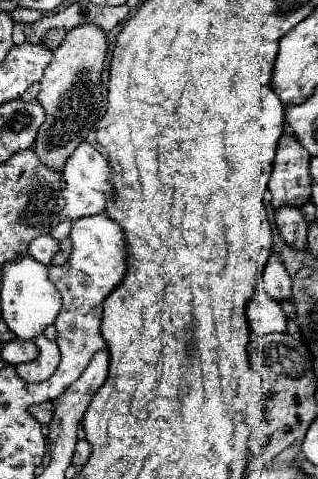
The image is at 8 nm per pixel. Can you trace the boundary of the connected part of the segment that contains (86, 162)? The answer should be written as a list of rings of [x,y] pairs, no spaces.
[[[81,143],[75,153],[67,159],[61,179],[61,193],[65,199],[65,207],[61,211],[61,219],[79,219],[89,215],[99,215],[107,209],[107,203],[113,199],[113,185],[111,185],[111,167],[107,159],[89,143]]]

